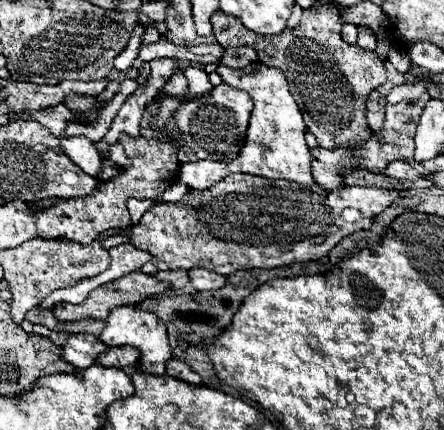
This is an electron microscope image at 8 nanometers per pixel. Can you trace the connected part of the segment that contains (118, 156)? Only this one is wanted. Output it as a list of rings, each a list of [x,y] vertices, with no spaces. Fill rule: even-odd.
[[[114,144],[110,152],[106,152],[106,156],[120,168],[128,168],[128,156],[124,156],[124,148],[120,148],[120,144]]]

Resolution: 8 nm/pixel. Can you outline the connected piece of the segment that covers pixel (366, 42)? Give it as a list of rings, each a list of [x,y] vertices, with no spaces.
[[[360,26],[358,30],[358,46],[364,48],[364,50],[376,50],[376,36],[370,28],[366,26]]]

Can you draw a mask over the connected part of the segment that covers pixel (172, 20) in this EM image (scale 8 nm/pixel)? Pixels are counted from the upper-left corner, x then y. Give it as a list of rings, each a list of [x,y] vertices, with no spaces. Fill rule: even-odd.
[[[170,4],[166,24],[168,24],[166,38],[174,44],[188,46],[196,38],[196,28],[194,28],[190,4]]]

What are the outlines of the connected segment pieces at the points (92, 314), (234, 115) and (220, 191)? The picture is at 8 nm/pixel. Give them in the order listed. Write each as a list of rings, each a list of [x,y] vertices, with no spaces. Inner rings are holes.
[[[134,272],[134,274],[128,274],[128,276],[122,276],[106,286],[100,286],[96,288],[94,292],[90,292],[90,296],[78,304],[78,306],[72,306],[72,304],[58,304],[54,308],[54,316],[62,322],[70,322],[70,320],[84,320],[84,318],[94,318],[94,320],[106,320],[108,318],[108,312],[112,308],[118,308],[118,306],[130,306],[130,304],[140,304],[142,300],[154,296],[154,294],[162,294],[162,292],[168,292],[170,290],[170,284],[168,282],[160,282],[156,280],[154,276],[148,276],[144,272]]]
[[[176,70],[170,80],[164,84],[164,88],[156,94],[156,98],[146,104],[146,110],[142,114],[142,122],[140,122],[140,134],[144,138],[158,138],[158,140],[168,140],[168,136],[164,136],[164,132],[154,130],[150,118],[154,116],[154,112],[160,110],[160,102],[164,96],[174,96],[178,100],[182,100],[180,108],[176,108],[174,120],[176,120],[176,128],[182,136],[180,140],[180,152],[178,152],[178,160],[184,162],[198,162],[198,160],[218,160],[218,162],[226,162],[226,160],[234,160],[240,154],[240,148],[244,146],[246,140],[246,128],[248,128],[248,120],[250,120],[250,112],[252,112],[252,98],[242,92],[242,90],[234,90],[228,84],[220,84],[216,86],[212,92],[204,94],[204,96],[192,96],[188,98],[188,82],[182,70]]]
[[[228,174],[224,180],[220,180],[208,190],[190,190],[180,202],[156,204],[142,216],[140,224],[136,224],[126,234],[132,238],[132,244],[136,248],[150,252],[156,260],[166,262],[170,270],[208,268],[218,274],[230,276],[236,270],[276,268],[292,262],[320,260],[344,236],[350,236],[360,230],[370,230],[372,220],[402,196],[404,194],[398,190],[360,188],[360,186],[346,186],[336,192],[326,192],[318,186],[306,190],[292,190],[292,188],[282,190],[266,178],[248,174]]]

